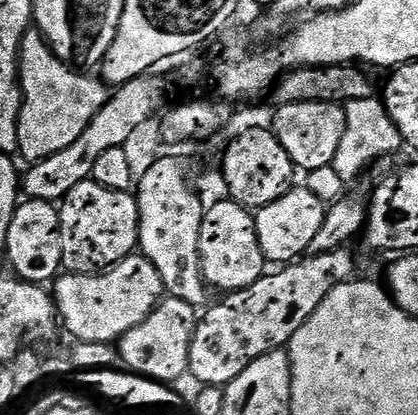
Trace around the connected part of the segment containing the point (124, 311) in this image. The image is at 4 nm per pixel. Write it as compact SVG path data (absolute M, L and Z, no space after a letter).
M134 252L99 274L62 273L52 283L53 304L63 330L77 342L116 343L135 324L143 324L161 303L165 285L151 260Z

